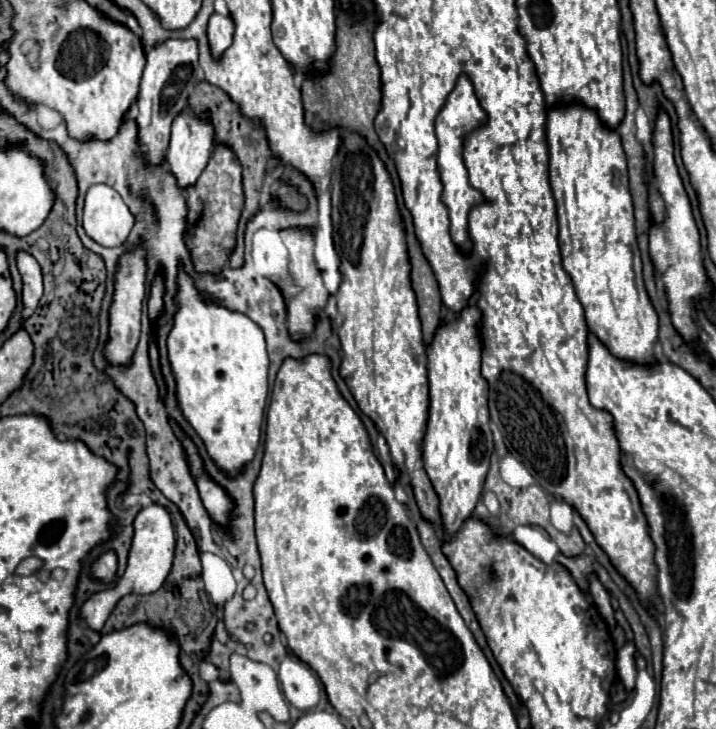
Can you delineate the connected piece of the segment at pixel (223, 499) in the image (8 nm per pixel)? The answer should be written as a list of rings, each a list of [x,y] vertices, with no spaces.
[[[199,477],[199,495],[207,513],[211,513],[215,521],[223,521],[223,517],[227,517],[227,509],[231,509],[231,499],[209,477]]]

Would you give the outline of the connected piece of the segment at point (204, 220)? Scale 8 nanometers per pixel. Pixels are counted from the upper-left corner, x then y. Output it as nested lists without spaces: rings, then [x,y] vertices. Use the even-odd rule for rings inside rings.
[[[219,145],[213,149],[209,165],[201,173],[197,185],[187,189],[187,205],[189,205],[189,229],[191,229],[191,253],[197,271],[213,271],[221,269],[233,247],[235,247],[235,231],[237,221],[243,209],[243,187],[241,187],[241,169],[239,161],[231,157],[231,149]]]

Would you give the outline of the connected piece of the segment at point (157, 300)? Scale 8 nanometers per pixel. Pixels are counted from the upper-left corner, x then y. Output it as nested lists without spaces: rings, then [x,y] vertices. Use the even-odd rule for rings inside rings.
[[[157,279],[153,289],[151,289],[151,297],[149,297],[149,317],[151,317],[151,321],[157,319],[161,309],[163,309],[163,283],[161,283],[161,279]]]

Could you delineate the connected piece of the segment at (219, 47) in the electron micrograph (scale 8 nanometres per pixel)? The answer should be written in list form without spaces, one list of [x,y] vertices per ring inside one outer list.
[[[213,13],[209,19],[209,29],[207,29],[207,37],[209,37],[209,47],[211,47],[211,55],[213,59],[221,59],[221,55],[231,47],[233,43],[233,21],[231,17],[223,17],[219,13]]]

